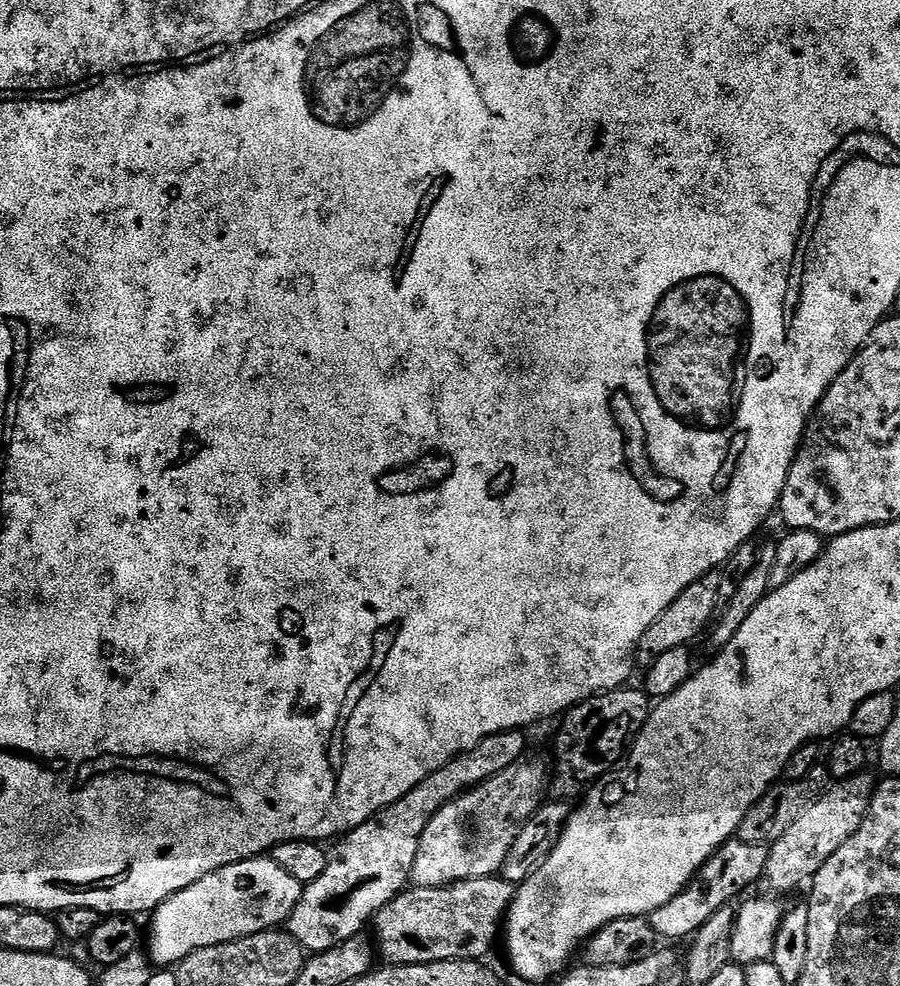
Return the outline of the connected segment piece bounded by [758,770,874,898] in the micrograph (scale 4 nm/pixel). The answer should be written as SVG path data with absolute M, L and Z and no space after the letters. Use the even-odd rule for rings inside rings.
M865 770L845 780L837 780L794 821L768 848L766 868L758 885L759 891L768 898L784 898L787 892L795 890L799 884L807 885L813 876L826 866L826 858L835 852L854 835L854 830L862 826L868 805L872 802L874 779L871 771Z

